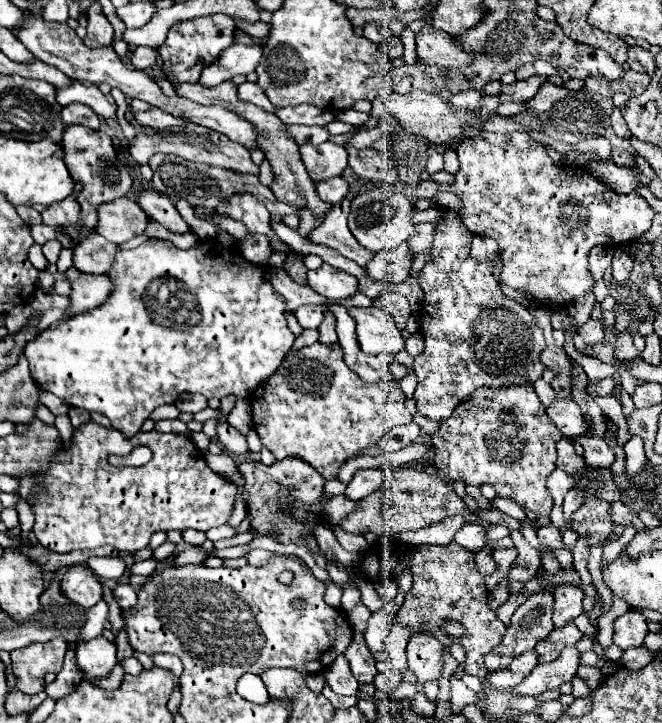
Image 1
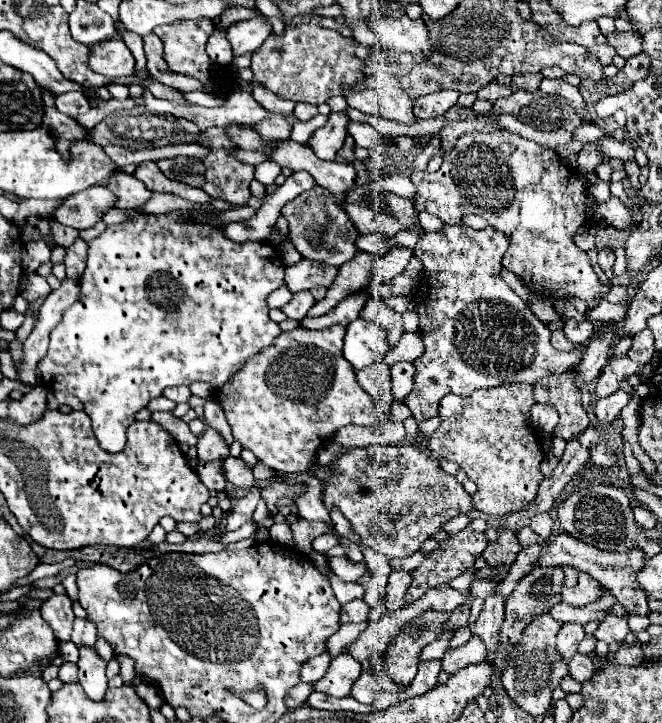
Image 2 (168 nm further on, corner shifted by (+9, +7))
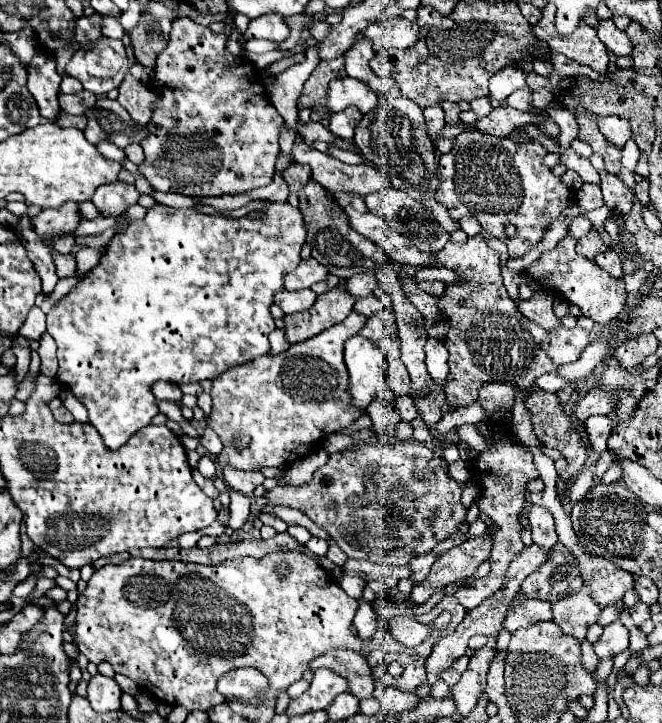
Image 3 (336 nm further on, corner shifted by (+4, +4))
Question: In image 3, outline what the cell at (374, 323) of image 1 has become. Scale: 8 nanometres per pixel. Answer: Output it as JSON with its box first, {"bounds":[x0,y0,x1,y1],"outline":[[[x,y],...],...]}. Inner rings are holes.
{"bounds":[344,335,386,409],"outline":[[[354,335],[346,341],[344,363],[350,373],[352,403],[366,409],[376,389],[386,379],[386,353],[376,341]]]}

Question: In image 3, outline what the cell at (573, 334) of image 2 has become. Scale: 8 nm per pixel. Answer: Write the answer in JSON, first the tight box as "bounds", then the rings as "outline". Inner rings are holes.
{"bounds":[544,327,590,365],"outline":[[[558,327],[550,333],[550,341],[544,343],[544,349],[548,351],[548,355],[556,365],[566,365],[576,361],[588,343],[590,343],[590,331],[580,327],[574,329]]]}

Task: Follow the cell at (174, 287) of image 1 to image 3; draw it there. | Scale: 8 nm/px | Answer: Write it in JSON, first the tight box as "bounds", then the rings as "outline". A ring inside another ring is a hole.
{"bounds":[48,203,304,451],"outline":[[[268,203],[268,209],[262,209],[264,217],[260,221],[250,221],[246,217],[240,219],[226,219],[222,215],[204,215],[196,209],[172,209],[166,205],[158,205],[148,209],[146,217],[142,221],[130,223],[130,227],[124,233],[116,233],[104,255],[100,257],[100,263],[80,279],[80,283],[60,301],[60,307],[52,307],[48,313],[48,333],[54,337],[58,345],[58,373],[56,381],[72,391],[88,409],[90,423],[96,427],[96,431],[102,435],[106,449],[116,451],[122,447],[130,435],[134,435],[140,427],[146,427],[150,419],[158,413],[156,397],[152,393],[152,383],[156,381],[170,381],[176,385],[184,383],[200,383],[202,379],[216,379],[216,375],[222,375],[230,367],[236,367],[240,363],[248,363],[250,359],[256,359],[256,355],[266,355],[270,351],[268,335],[276,329],[274,319],[270,315],[270,305],[274,303],[274,295],[284,289],[284,275],[292,273],[296,265],[300,263],[300,247],[304,245],[304,223],[298,209],[284,203]]]}

